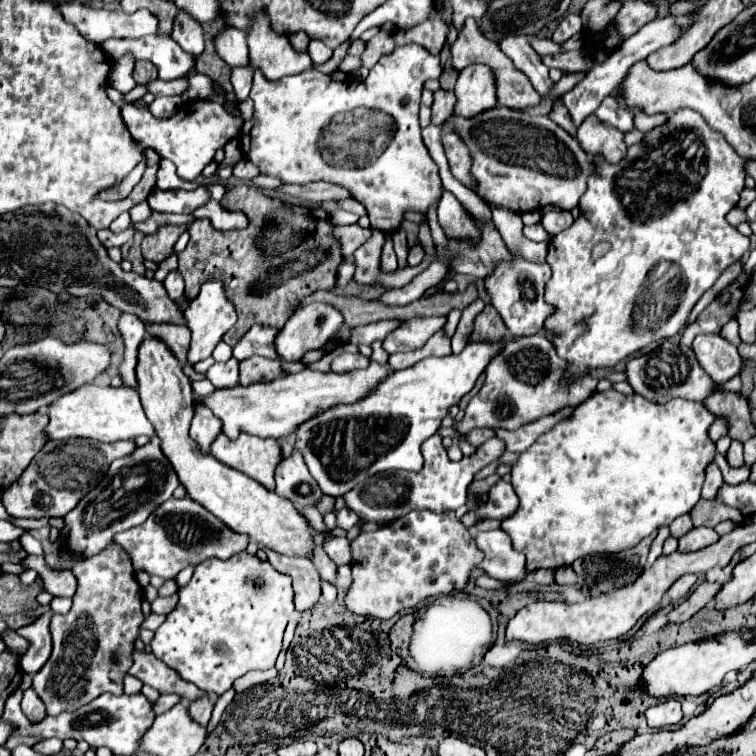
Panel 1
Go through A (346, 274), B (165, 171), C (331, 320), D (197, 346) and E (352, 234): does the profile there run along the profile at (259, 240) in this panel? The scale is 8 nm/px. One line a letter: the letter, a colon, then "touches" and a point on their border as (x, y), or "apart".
A: touches (337, 273)
B: apart
C: touches (289, 317)
D: touches (226, 298)
E: touches (339, 243)

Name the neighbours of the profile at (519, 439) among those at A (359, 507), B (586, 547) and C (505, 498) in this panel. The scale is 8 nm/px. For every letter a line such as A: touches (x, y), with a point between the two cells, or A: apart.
A: touches (502, 440)
B: touches (548, 429)
C: apart

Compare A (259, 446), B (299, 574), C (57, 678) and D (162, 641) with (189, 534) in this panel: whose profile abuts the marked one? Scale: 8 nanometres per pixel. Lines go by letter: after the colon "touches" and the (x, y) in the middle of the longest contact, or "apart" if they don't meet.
A: apart
B: apart
C: touches (125, 553)
D: touches (220, 558)

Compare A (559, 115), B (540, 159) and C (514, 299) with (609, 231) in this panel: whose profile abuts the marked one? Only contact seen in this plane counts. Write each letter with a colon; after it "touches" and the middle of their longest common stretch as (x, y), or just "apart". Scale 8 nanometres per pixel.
A: apart
B: touches (587, 180)
C: touches (544, 293)

